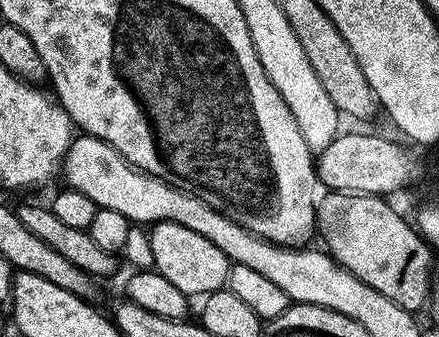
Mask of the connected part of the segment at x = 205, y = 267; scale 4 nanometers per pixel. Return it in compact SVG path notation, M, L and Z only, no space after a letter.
M163 220L149 229L154 268L180 290L187 298L205 297L211 292L221 292L227 287L232 262L204 234L196 234L196 230L188 230L188 226L180 226L171 220Z

